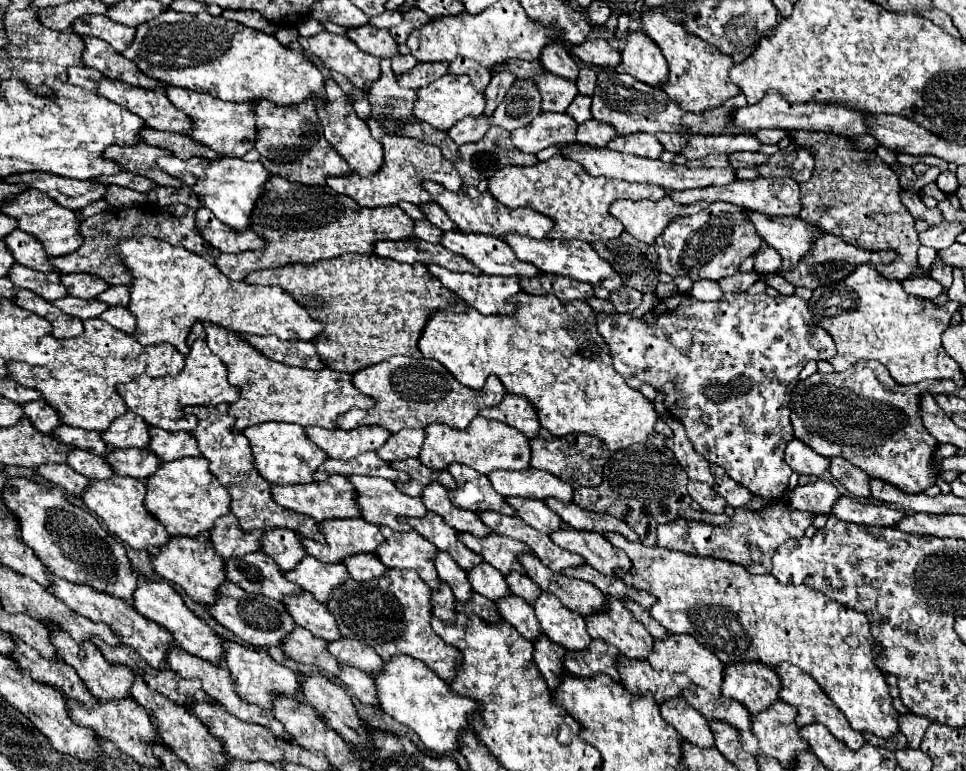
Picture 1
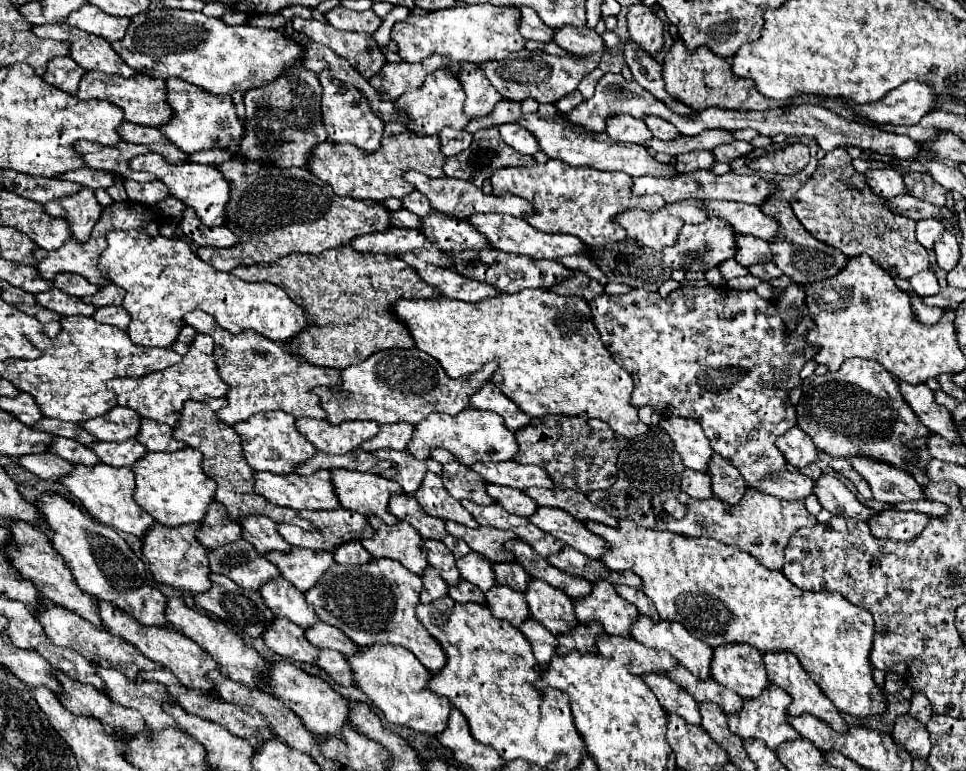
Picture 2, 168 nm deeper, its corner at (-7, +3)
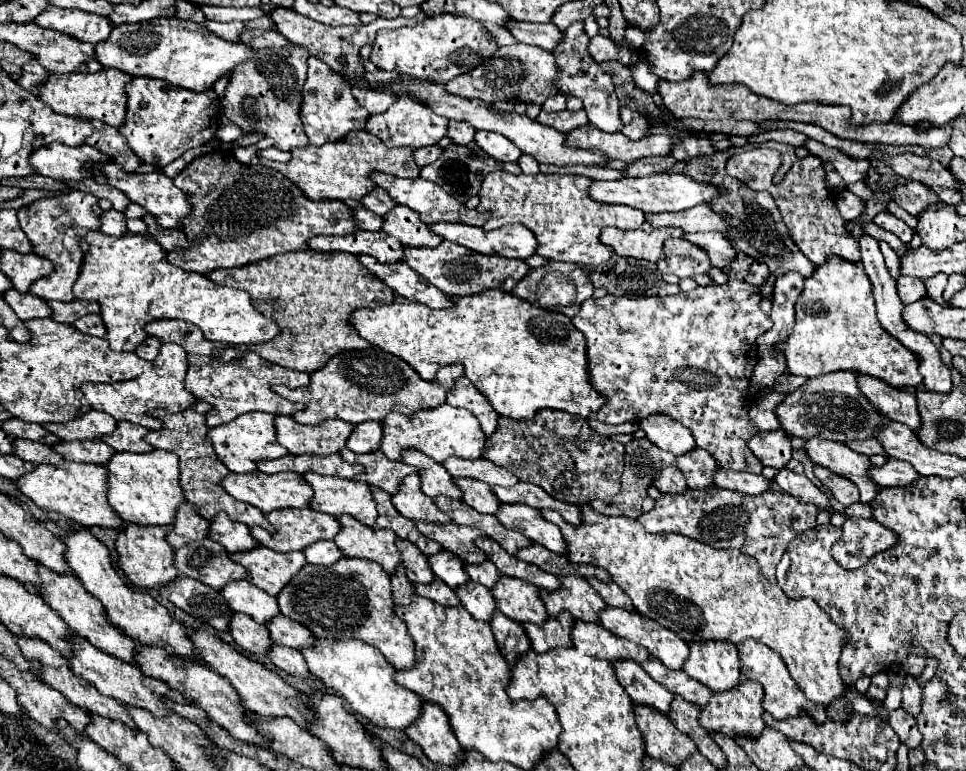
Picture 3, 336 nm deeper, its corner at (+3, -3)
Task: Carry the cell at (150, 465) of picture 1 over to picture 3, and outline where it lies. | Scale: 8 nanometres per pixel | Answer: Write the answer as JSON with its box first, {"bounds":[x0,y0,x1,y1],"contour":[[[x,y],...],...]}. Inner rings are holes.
{"bounds":[53,441,115,465],"contour":[[[61,441],[53,445],[53,449],[63,455],[67,461],[77,461],[77,463],[97,463],[97,465],[107,465],[109,459],[115,455],[113,447],[109,447],[103,441]]]}

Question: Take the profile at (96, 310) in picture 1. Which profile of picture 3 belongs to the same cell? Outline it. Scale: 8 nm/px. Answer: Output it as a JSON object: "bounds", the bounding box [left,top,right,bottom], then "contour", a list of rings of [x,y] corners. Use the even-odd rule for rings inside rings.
{"bounds":[3,291,51,321],"contour":[[[7,291],[3,293],[5,301],[13,307],[19,319],[29,321],[29,319],[39,319],[39,317],[51,317],[51,307],[45,299],[37,299],[37,295],[21,295],[19,291]]]}

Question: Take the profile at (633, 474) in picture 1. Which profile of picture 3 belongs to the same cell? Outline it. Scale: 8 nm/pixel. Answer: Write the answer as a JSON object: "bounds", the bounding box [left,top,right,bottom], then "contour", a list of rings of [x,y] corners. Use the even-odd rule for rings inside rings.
{"bounds":[587,437,675,519],"contour":[[[647,437],[643,439],[633,439],[631,443],[625,445],[625,471],[621,475],[621,489],[619,493],[611,499],[611,501],[599,501],[599,499],[593,499],[593,503],[587,503],[593,511],[597,513],[603,513],[603,515],[625,515],[625,517],[631,517],[631,519],[637,519],[641,515],[641,503],[643,499],[649,495],[647,489],[653,487],[653,479],[655,479],[655,473],[661,471],[663,467],[667,465],[673,465],[675,463],[675,455],[673,453],[667,453],[667,451],[661,451],[659,447],[655,447]]]}

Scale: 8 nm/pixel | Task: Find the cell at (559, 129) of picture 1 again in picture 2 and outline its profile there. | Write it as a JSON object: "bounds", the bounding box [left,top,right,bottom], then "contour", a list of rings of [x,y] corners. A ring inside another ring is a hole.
{"bounds":[499,123,539,155],"contour":[[[517,123],[499,125],[499,135],[509,147],[519,151],[521,155],[535,155],[539,149],[539,145],[535,145],[535,137],[531,137],[531,133],[527,133],[525,129],[519,129]]]}

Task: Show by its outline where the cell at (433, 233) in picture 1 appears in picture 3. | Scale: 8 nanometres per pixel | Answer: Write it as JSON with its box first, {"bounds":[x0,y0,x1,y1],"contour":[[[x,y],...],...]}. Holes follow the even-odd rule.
{"bounds":[353,209,383,231],"contour":[[[353,209],[353,215],[357,219],[359,229],[381,231],[381,227],[383,227],[383,217],[381,215],[373,215],[373,211],[369,211],[369,209]]]}

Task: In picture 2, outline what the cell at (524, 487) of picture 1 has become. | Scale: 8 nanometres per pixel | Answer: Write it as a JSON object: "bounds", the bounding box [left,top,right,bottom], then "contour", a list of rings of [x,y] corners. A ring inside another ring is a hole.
{"bounds":[471,461,555,489],"contour":[[[477,461],[471,465],[475,473],[479,473],[487,483],[507,485],[515,489],[527,489],[527,487],[555,487],[551,485],[547,473],[539,469],[537,465],[521,465],[515,461],[501,461],[501,463],[481,463]]]}

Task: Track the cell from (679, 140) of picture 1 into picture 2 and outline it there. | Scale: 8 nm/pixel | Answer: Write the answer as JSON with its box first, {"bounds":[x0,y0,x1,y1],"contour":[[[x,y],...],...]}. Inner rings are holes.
{"bounds":[643,115,679,141],"contour":[[[651,115],[651,117],[643,117],[643,121],[645,121],[645,125],[649,127],[649,131],[653,133],[653,137],[657,137],[657,139],[669,141],[669,139],[675,139],[675,137],[679,137],[679,131],[677,131],[677,127],[675,127],[673,123],[669,123],[669,121],[661,119],[661,117],[655,117],[655,115]]]}

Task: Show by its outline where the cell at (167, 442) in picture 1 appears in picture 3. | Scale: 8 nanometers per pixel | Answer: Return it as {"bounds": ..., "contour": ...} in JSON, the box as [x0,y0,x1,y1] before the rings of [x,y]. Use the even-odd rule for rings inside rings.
{"bounds":[101,421,155,453],"contour":[[[119,421],[113,435],[105,435],[101,441],[105,441],[115,451],[131,451],[131,453],[149,453],[155,447],[145,441],[145,435],[149,433],[147,427],[135,425],[131,421]]]}

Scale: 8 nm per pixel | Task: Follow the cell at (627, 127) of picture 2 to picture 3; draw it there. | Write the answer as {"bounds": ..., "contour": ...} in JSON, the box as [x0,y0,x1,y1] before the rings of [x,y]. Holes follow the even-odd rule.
{"bounds":[555,21,623,133],"contour":[[[585,21],[581,23],[571,23],[567,29],[565,29],[565,39],[563,43],[559,43],[559,47],[555,49],[555,59],[557,59],[557,65],[561,69],[561,73],[557,75],[555,83],[559,87],[559,91],[563,95],[575,95],[577,99],[583,101],[585,105],[585,113],[591,121],[593,127],[601,129],[601,131],[609,131],[609,133],[615,133],[615,131],[621,131],[623,123],[621,123],[621,113],[619,113],[619,99],[613,91],[613,81],[611,77],[589,57],[587,53],[587,45],[589,45],[589,37],[585,33]]]}

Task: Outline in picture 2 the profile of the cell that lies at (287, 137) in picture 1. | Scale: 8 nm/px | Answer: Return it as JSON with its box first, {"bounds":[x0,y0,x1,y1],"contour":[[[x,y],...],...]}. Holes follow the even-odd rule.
{"bounds":[239,67,329,167],"contour":[[[285,67],[269,85],[245,93],[243,103],[247,121],[239,153],[247,159],[263,163],[271,161],[277,167],[305,167],[309,149],[313,149],[315,143],[329,139],[321,121],[321,85],[317,75],[305,67]]]}

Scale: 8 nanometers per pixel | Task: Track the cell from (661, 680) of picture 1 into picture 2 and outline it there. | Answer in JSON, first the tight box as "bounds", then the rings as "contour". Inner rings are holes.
{"bounds":[595,633,677,675],"contour":[[[603,633],[601,637],[595,639],[595,649],[603,657],[617,659],[635,675],[643,675],[643,673],[665,675],[667,669],[677,665],[677,661],[667,651],[645,647],[637,643],[633,637],[615,637]]]}

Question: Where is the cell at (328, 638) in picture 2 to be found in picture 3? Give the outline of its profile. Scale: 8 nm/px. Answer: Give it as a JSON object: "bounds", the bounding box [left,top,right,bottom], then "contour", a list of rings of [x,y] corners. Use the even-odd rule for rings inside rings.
{"bounds":[267,615,315,649],"contour":[[[277,615],[275,619],[271,619],[267,629],[277,645],[301,649],[301,647],[313,647],[315,643],[315,635],[307,627],[303,627],[301,623],[293,623],[293,619],[285,615]]]}

